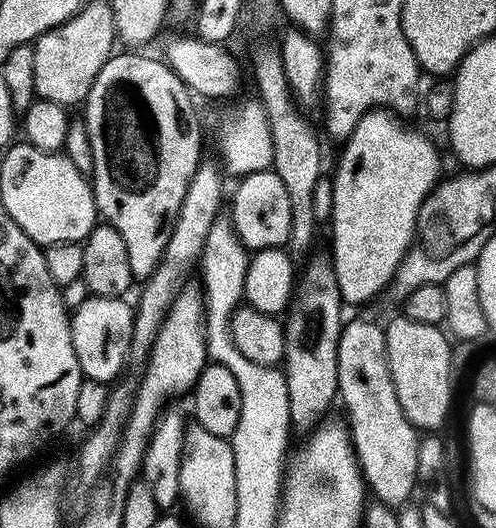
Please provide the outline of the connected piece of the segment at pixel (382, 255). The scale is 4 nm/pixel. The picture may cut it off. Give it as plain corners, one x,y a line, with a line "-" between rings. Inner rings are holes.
373,109
361,117
343,144
344,152
332,179
332,227
340,231
336,235
340,244
331,248
330,254
332,268
338,277
340,298
345,304
364,303
391,284
398,265
412,246
418,209
442,175
435,145
426,136
403,127
392,115
395,114
384,109

